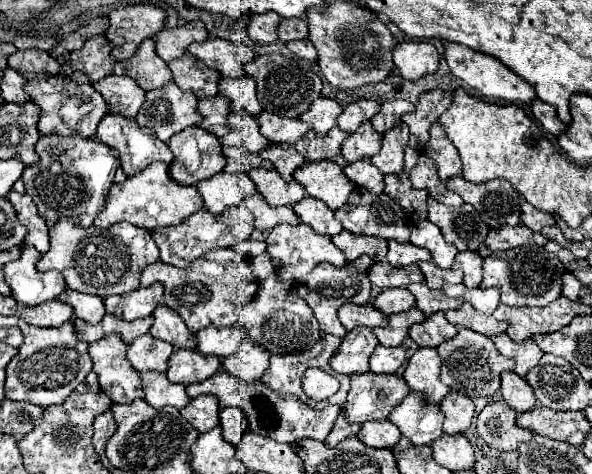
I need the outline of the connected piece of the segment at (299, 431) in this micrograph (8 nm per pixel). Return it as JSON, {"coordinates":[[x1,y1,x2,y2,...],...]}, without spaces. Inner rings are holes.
{"coordinates":[[217,372,215,376,211,376,199,384,189,384,187,394,189,394,189,398,197,398,201,394,215,394,219,398,221,408,239,406,245,412,245,416,249,420,249,428,253,432,273,438,277,442,287,442,287,444,293,444,299,438,325,440,329,436,329,432,333,430,333,424,339,416,337,406,327,406,325,410,313,410,307,404,303,404,297,396,275,392,269,386,265,386,263,382,251,382,251,384,243,382,235,376,231,376,229,372]]}

